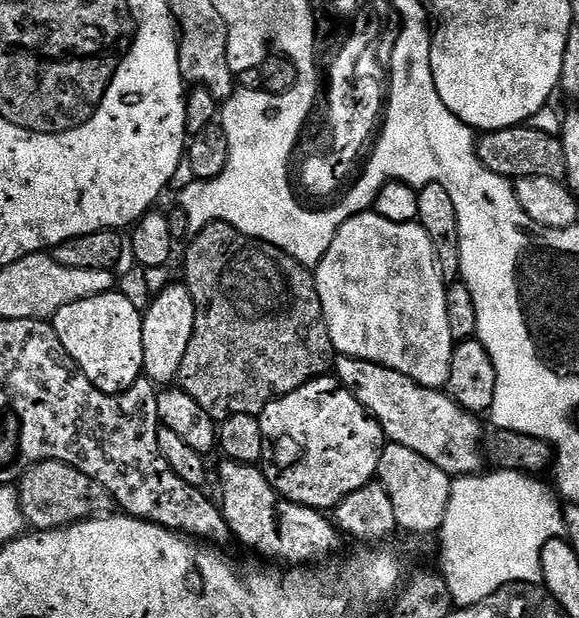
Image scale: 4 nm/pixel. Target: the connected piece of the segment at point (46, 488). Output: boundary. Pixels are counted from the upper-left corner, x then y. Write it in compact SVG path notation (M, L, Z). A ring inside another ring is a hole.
M37 462L22 475L16 489L22 517L29 525L30 522L34 525L31 527L35 531L58 530L62 526L85 522L88 518L105 515L112 506L110 493L104 484L92 480L92 476L66 462Z

